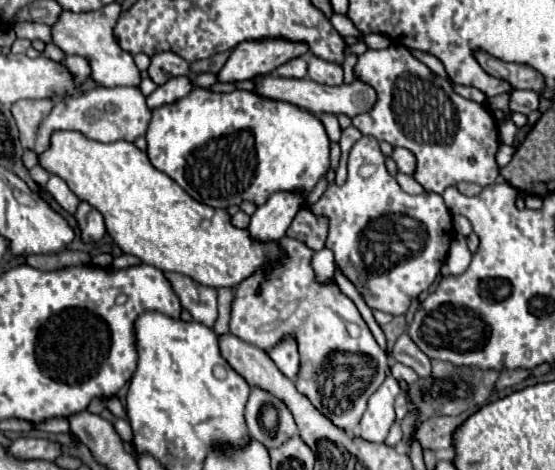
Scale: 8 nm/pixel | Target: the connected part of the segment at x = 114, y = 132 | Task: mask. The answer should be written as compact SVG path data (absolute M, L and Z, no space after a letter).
M95 87L89 91L83 91L81 95L65 97L55 103L51 113L41 121L37 127L37 147L35 153L41 155L51 145L51 135L55 131L79 131L85 137L99 141L99 143L113 143L119 139L125 139L133 143L137 137L145 135L151 121L151 111L145 105L145 97L141 91L135 91L135 87L113 87L103 89Z

